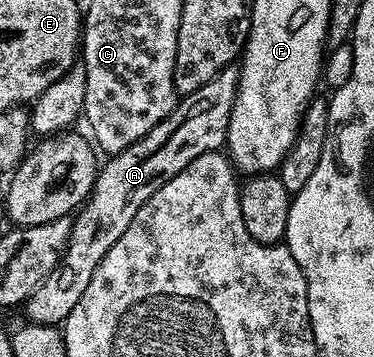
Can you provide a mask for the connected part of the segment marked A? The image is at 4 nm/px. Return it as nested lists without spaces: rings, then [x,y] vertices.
[[[238,66],[226,67],[216,79],[201,85],[201,89],[192,95],[182,96],[176,102],[173,113],[149,129],[141,141],[110,156],[107,163],[100,166],[91,195],[74,216],[62,261],[27,298],[25,310],[30,322],[45,326],[62,325],[69,313],[73,313],[77,301],[81,301],[81,293],[85,293],[97,265],[101,265],[101,257],[105,257],[105,253],[117,245],[121,233],[125,233],[133,217],[137,217],[137,209],[141,209],[141,205],[145,205],[145,201],[149,201],[149,197],[153,197],[153,193],[157,193],[165,181],[177,177],[177,173],[181,173],[189,161],[210,151],[220,150],[226,144],[229,117],[233,113],[238,88]]]

